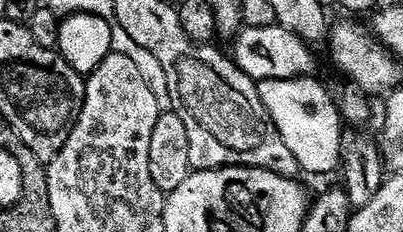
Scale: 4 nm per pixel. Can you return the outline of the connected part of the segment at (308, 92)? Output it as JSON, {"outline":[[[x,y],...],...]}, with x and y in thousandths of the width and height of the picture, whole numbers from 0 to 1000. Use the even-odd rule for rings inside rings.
{"outline":[[[777,328],[717,332],[710,341],[675,341],[672,349],[638,353],[640,405],[675,513],[685,530],[685,565],[695,565],[695,599],[705,599],[705,634],[734,668],[742,733],[757,746],[819,746],[841,724],[849,690],[849,582],[854,526],[839,491],[831,422],[789,349],[777,349]]]}

